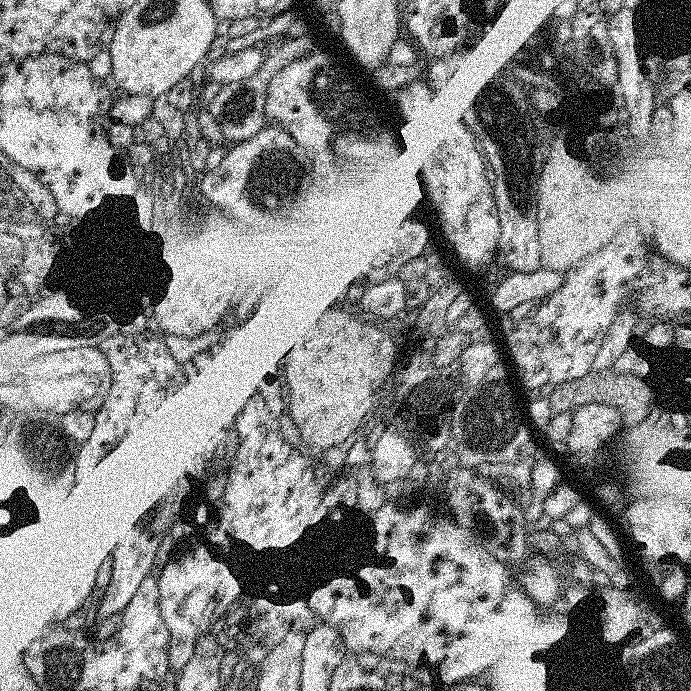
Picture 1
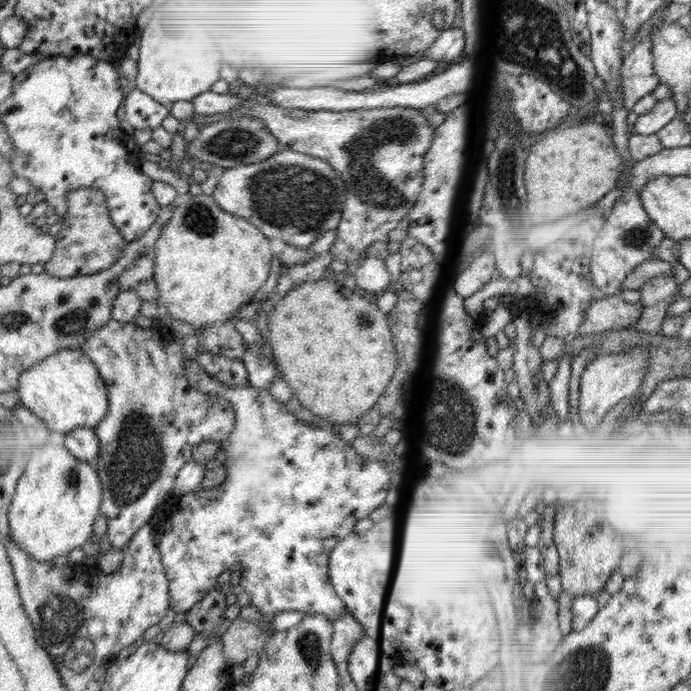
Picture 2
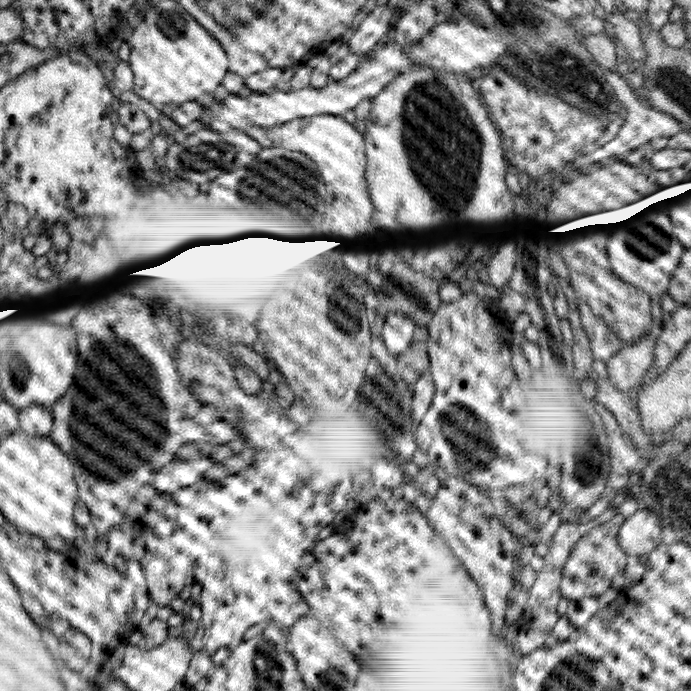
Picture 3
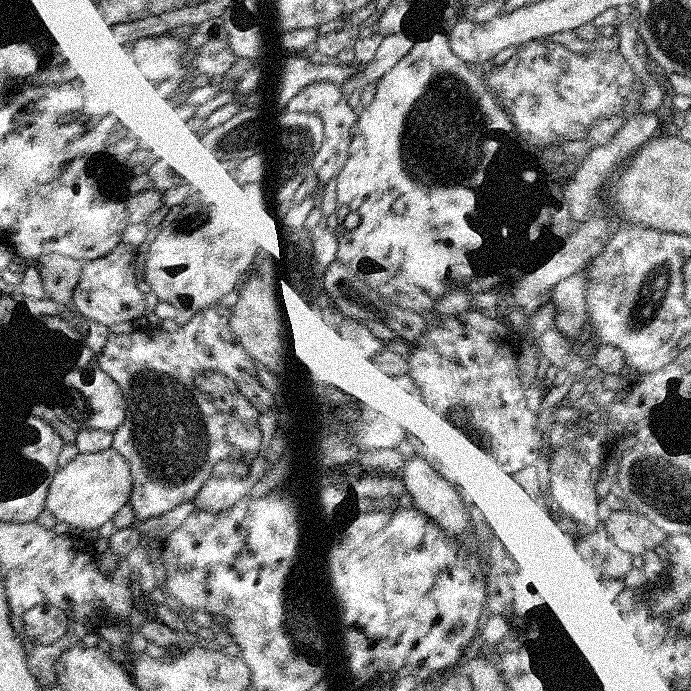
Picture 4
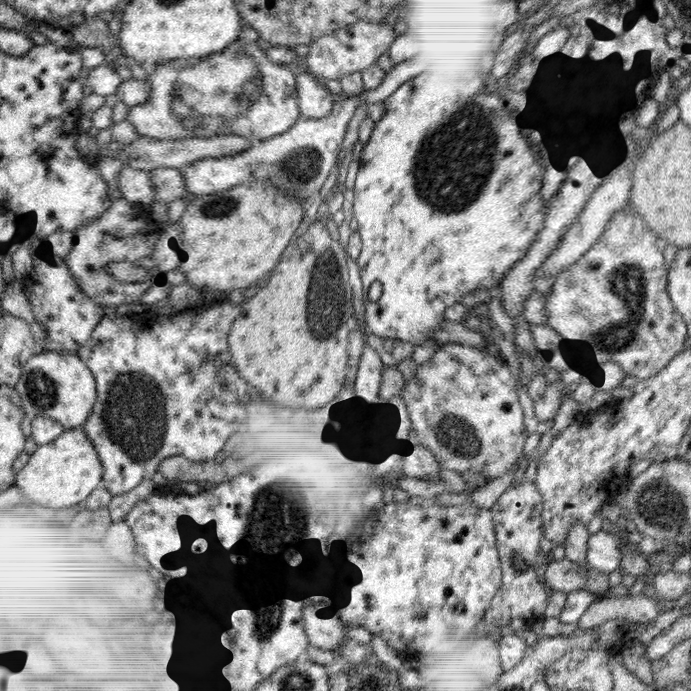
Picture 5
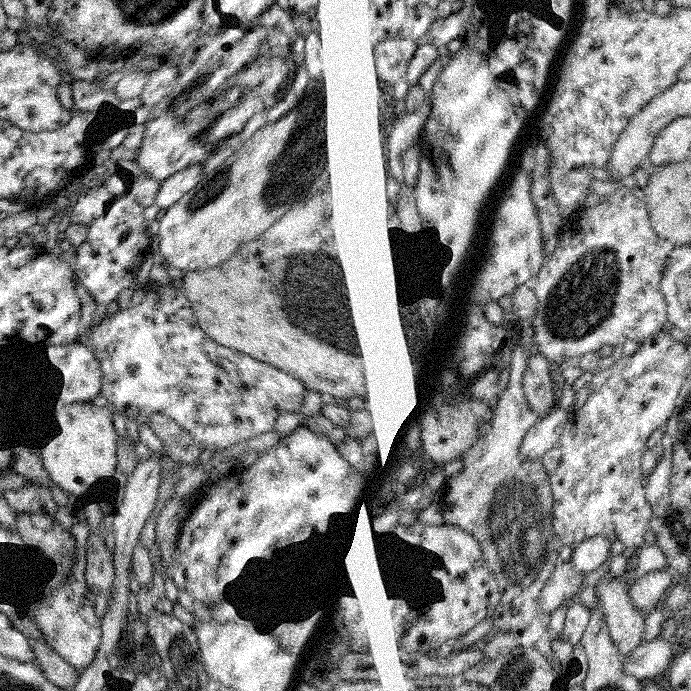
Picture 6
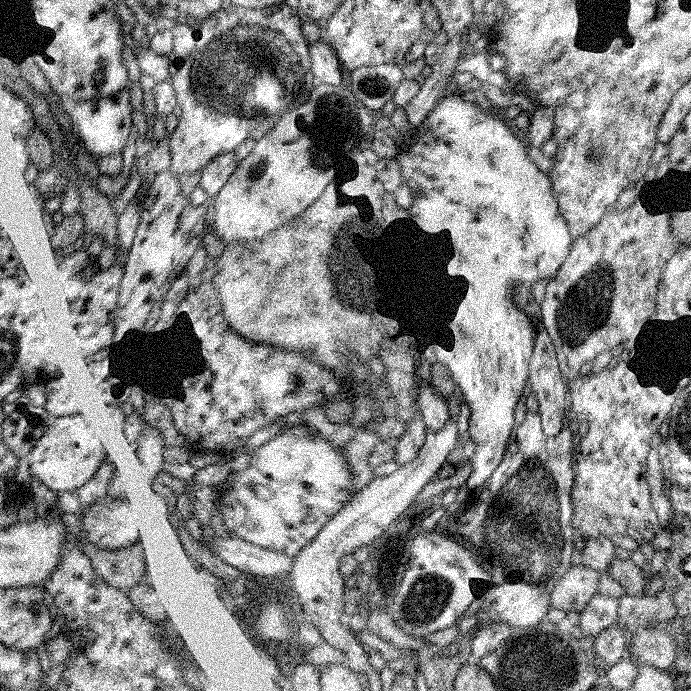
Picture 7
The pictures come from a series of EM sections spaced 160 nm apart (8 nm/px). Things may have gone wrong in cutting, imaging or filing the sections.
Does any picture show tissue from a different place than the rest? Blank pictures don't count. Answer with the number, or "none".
none

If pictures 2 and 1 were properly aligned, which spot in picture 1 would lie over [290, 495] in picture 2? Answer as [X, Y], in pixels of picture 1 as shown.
[287, 526]

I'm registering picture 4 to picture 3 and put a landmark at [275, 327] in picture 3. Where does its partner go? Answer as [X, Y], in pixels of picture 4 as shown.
[254, 332]

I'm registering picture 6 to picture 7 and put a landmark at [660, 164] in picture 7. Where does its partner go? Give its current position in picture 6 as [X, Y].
[640, 174]

